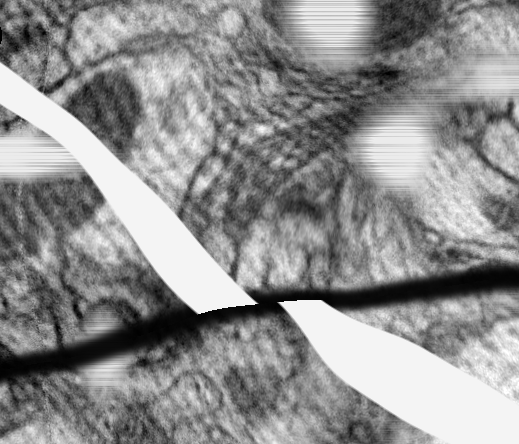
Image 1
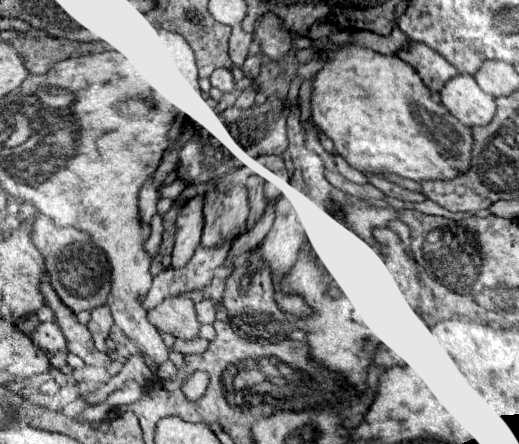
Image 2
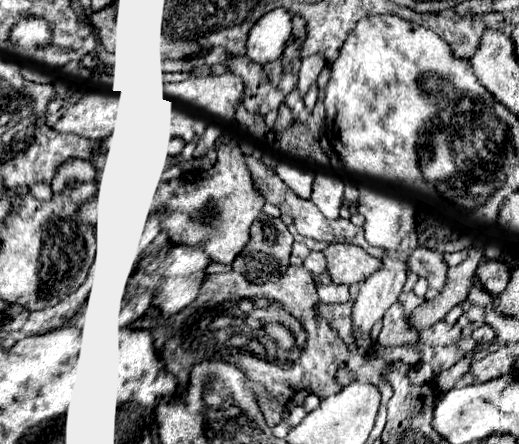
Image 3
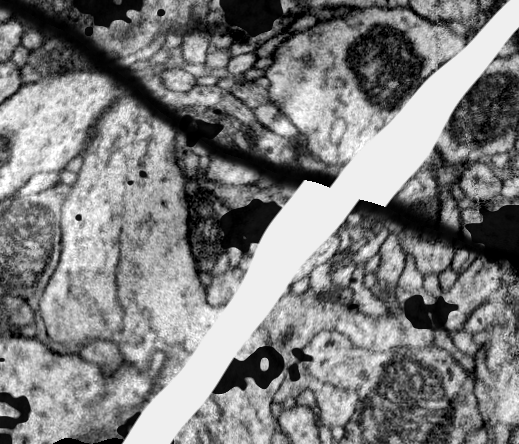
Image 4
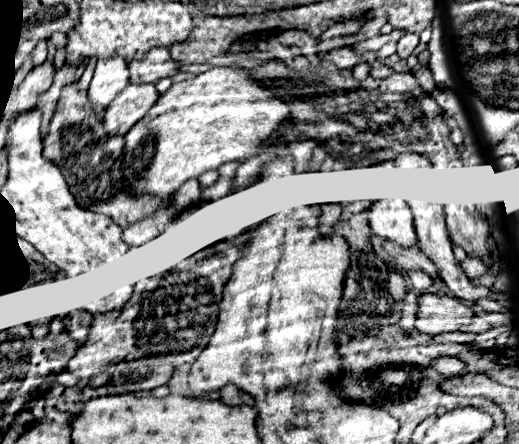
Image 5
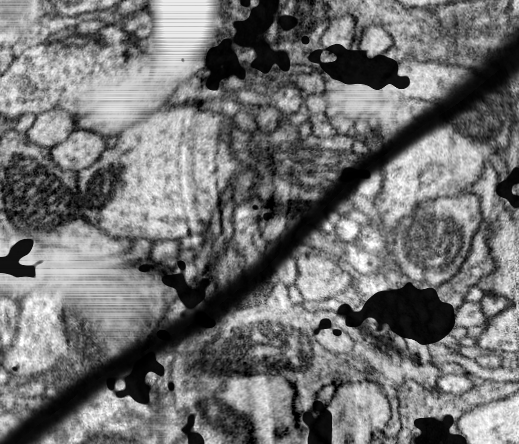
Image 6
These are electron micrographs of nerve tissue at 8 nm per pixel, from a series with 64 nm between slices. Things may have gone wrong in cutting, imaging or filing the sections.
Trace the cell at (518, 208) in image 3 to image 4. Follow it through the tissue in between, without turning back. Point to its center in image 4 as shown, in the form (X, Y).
(480, 184)

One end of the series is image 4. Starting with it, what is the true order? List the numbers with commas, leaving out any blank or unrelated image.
4, 1, 5, 6, 2, 3

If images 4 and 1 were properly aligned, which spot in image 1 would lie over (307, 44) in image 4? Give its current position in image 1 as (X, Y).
(174, 76)

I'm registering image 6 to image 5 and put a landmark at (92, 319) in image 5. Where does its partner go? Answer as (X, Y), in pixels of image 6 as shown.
(10, 308)

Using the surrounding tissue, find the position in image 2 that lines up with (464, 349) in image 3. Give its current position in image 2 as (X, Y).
(65, 399)

